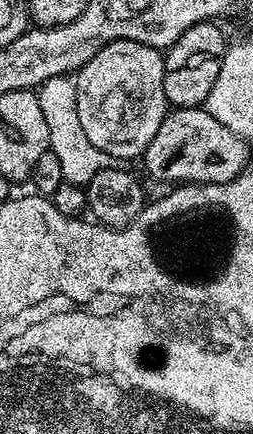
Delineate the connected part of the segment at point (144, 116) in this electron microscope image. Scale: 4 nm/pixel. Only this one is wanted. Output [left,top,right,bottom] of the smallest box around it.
[77,38,168,160]

